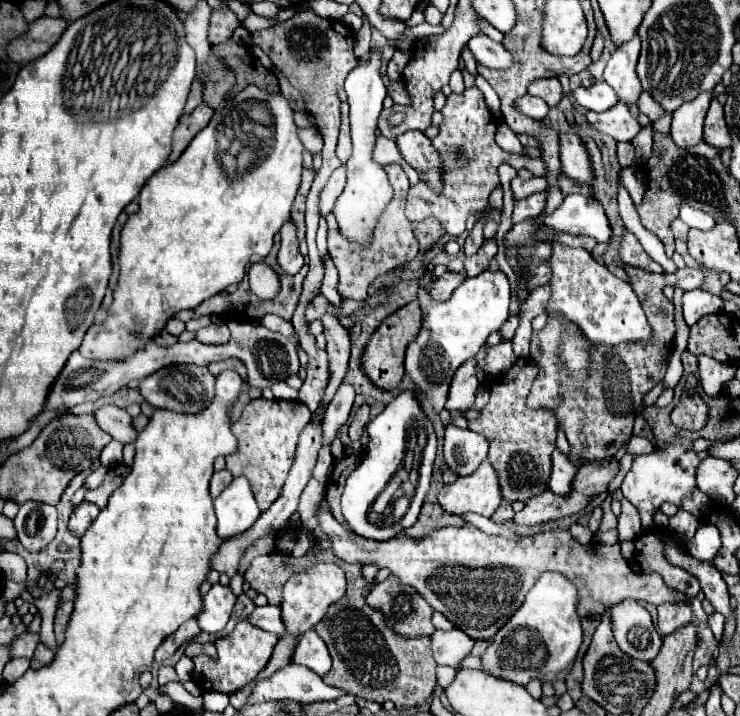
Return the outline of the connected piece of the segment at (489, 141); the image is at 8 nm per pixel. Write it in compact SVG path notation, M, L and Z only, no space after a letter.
M476 86L466 88L462 94L450 94L446 98L446 106L442 108L441 112L444 122L440 124L440 134L432 140L432 144L442 154L444 192L438 196L434 192L430 192L430 188L424 182L418 182L414 188L408 190L406 216L410 220L422 220L422 218L434 216L444 224L444 228L450 236L458 236L466 230L464 224L466 224L468 214L482 212L488 206L488 196L500 184L500 178L498 178L500 164L510 164L516 170L526 168L534 176L546 176L548 170L546 170L546 164L542 162L542 158L508 154L494 142L498 124L484 102L484 94Z

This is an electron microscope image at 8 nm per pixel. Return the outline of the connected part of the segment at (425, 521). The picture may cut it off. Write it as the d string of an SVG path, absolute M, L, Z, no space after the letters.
M424 502L422 504L422 510L420 510L420 516L416 520L416 524L406 530L404 534L408 538L422 538L426 536L428 532L432 530L438 530L438 528L444 528L444 526L464 526L466 520L462 516L450 516L450 514L442 514L442 510L438 510L438 504L432 504L432 502Z

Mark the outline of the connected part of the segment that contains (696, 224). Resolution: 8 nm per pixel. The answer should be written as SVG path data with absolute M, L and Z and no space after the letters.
M682 206L680 210L680 218L690 226L690 228L698 228L698 230L712 230L716 226L714 218L702 210L696 210L692 206Z

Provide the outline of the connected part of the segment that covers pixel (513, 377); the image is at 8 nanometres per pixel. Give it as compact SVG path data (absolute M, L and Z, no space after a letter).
M518 358L516 364L500 374L490 386L490 400L478 420L470 420L470 430L484 434L490 442L488 462L496 470L502 498L508 502L526 502L548 488L552 472L552 452L556 444L556 422L546 410L530 410L526 396L536 378L536 364L530 358Z

